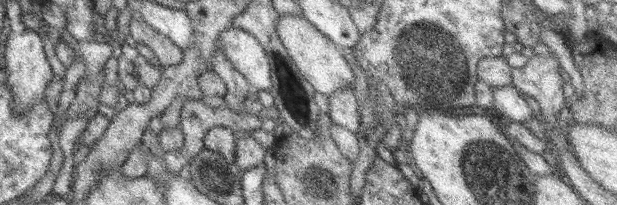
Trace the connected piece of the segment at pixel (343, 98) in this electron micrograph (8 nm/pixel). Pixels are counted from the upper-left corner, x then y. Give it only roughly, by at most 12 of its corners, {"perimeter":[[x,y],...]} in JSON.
{"perimeter":[[353,90],[327,99],[332,124],[356,135],[360,116]]}

